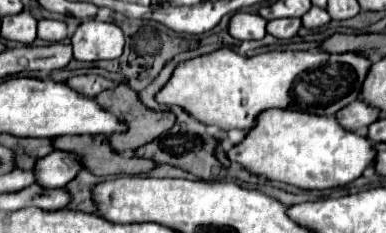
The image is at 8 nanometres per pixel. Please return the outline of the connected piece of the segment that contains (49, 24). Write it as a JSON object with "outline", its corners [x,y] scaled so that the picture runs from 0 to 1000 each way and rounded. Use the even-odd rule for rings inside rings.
{"outline":[[[106,82],[101,90],[101,133],[96,159],[111,176],[163,176],[179,150],[174,107],[163,90],[137,90],[137,82]]]}

